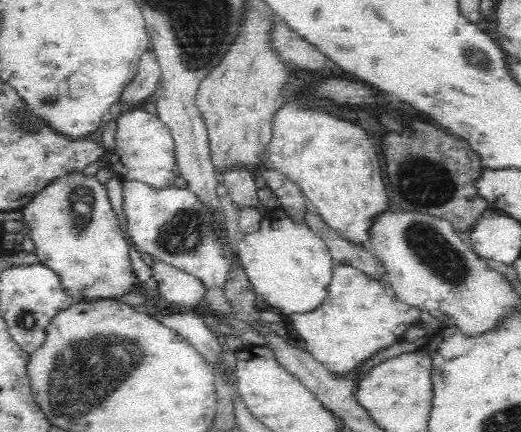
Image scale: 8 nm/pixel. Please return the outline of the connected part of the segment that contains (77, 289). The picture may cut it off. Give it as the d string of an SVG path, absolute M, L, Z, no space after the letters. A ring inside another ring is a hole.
M82 172L67 174L55 178L53 182L27 206L21 209L23 221L30 228L29 238L35 245L36 260L50 268L60 280L65 294L75 302L91 303L99 298L121 300L127 294L137 294L141 290L141 281L137 279L130 257L129 242L121 231L118 218L111 207L108 190L93 176Z

